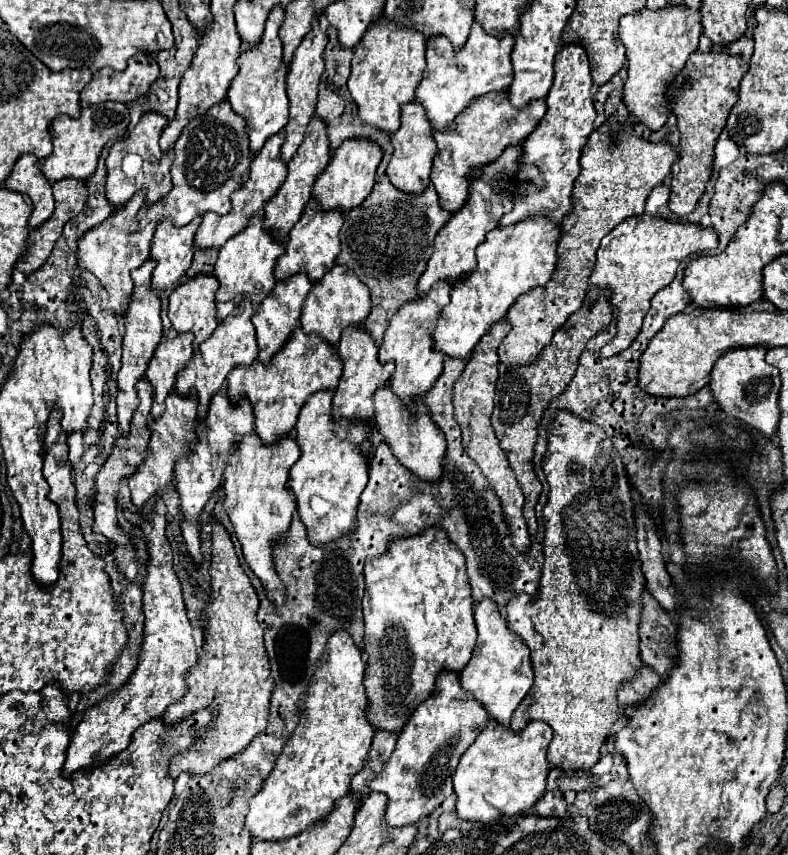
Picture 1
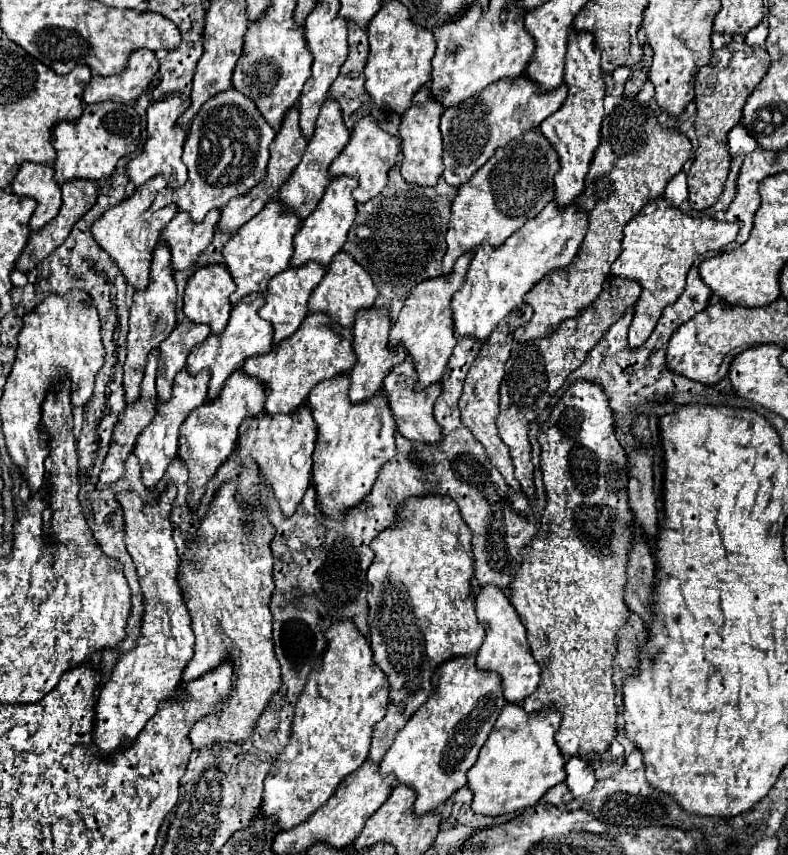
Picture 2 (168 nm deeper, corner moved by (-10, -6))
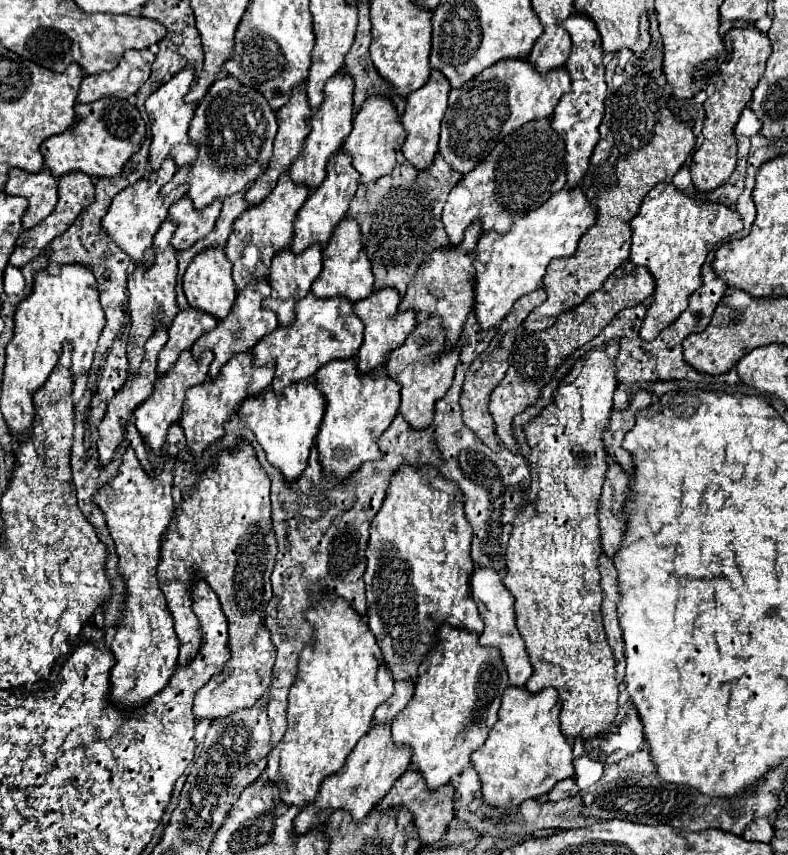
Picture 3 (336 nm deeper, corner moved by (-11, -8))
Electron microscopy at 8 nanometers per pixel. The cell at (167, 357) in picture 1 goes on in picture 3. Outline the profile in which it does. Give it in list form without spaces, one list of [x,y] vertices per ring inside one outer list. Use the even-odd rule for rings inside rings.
[[[192,307],[178,311],[170,325],[170,339],[158,353],[158,375],[164,375],[178,359],[184,349],[190,349],[196,339],[218,325],[218,319],[210,313],[196,311]]]

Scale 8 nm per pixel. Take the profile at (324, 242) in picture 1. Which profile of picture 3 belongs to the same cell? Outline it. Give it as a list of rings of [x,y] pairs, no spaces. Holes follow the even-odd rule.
[[[342,149],[330,157],[330,161],[326,165],[326,179],[322,181],[320,187],[316,187],[310,193],[306,203],[300,207],[300,213],[296,215],[294,239],[292,239],[292,251],[294,253],[304,251],[314,241],[326,245],[334,227],[338,225],[338,221],[348,213],[348,205],[350,205],[350,201],[356,193],[356,187],[358,187],[358,173],[350,161],[352,161],[352,157],[348,153],[344,153]]]

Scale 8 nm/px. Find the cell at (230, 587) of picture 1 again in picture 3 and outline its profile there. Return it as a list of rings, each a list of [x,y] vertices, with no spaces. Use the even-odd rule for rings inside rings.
[[[240,441],[234,449],[230,451],[222,451],[202,473],[200,473],[200,479],[192,485],[192,491],[188,495],[182,497],[182,503],[174,509],[174,517],[170,521],[170,525],[166,527],[162,539],[160,539],[160,563],[158,563],[158,583],[160,583],[160,589],[166,597],[166,603],[168,603],[168,609],[174,617],[174,629],[176,629],[176,635],[180,639],[180,657],[178,657],[178,663],[186,663],[190,661],[194,655],[196,655],[196,649],[200,647],[200,633],[198,633],[198,621],[196,621],[196,615],[192,613],[192,601],[188,597],[190,593],[190,587],[192,587],[192,579],[204,579],[212,591],[218,595],[220,599],[220,607],[226,615],[228,621],[228,649],[230,649],[230,661],[226,664],[225,668],[214,675],[194,697],[194,715],[196,719],[218,719],[218,717],[226,717],[228,713],[232,713],[234,709],[246,709],[248,705],[254,705],[256,699],[268,689],[270,681],[272,681],[272,665],[274,665],[274,657],[276,657],[276,651],[272,649],[272,641],[268,637],[268,631],[264,629],[264,609],[268,605],[268,601],[272,599],[272,585],[270,585],[270,573],[274,569],[274,563],[276,563],[276,553],[278,553],[278,547],[276,547],[276,537],[274,537],[274,531],[272,531],[272,515],[270,515],[270,477],[268,473],[260,467],[258,459],[256,459],[256,453],[252,449],[252,445],[248,441]]]

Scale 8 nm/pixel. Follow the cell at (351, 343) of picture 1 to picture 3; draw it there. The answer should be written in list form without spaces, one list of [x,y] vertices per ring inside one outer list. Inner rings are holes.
[[[384,287],[380,291],[374,291],[370,297],[354,303],[354,311],[366,327],[362,347],[358,349],[358,369],[360,369],[360,373],[368,373],[370,369],[384,365],[386,359],[388,359],[388,353],[392,349],[396,349],[396,345],[402,345],[404,339],[414,329],[416,313],[412,309],[406,311],[406,313],[400,313],[398,305],[400,305],[400,295],[394,287]]]

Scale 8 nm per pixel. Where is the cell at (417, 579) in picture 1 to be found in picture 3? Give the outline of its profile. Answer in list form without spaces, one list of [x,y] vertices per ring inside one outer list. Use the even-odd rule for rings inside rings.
[[[402,463],[390,479],[380,511],[370,521],[370,539],[366,547],[368,565],[364,573],[368,627],[374,633],[382,649],[384,663],[392,671],[394,679],[418,677],[420,661],[438,643],[438,625],[450,623],[476,633],[484,629],[478,607],[470,597],[470,573],[474,571],[474,563],[470,559],[470,539],[472,527],[464,515],[464,495],[460,487],[442,477],[432,465]]]

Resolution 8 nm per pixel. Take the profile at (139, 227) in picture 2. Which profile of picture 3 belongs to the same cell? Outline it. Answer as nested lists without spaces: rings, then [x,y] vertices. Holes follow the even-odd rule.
[[[168,155],[162,163],[162,167],[154,173],[150,173],[148,177],[142,177],[138,183],[134,185],[128,185],[126,189],[122,189],[106,217],[102,219],[102,227],[104,231],[112,237],[112,241],[116,241],[116,245],[120,245],[120,249],[124,249],[134,261],[142,261],[144,265],[152,265],[154,261],[154,249],[152,249],[152,237],[154,233],[160,229],[162,221],[168,217],[168,209],[174,201],[178,201],[186,191],[188,191],[188,185],[178,185],[176,189],[172,189],[172,193],[168,193],[166,197],[160,195],[160,189],[164,187],[164,183],[168,183],[172,179],[176,171],[176,163],[174,163],[174,157]]]

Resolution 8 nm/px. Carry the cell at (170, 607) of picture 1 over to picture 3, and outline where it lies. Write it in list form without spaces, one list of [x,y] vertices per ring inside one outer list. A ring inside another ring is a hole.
[[[128,449],[122,457],[118,473],[108,479],[94,495],[94,503],[106,517],[110,537],[118,553],[118,573],[126,583],[126,607],[116,625],[116,635],[112,641],[112,653],[116,665],[112,669],[112,703],[118,707],[140,707],[152,695],[162,691],[178,661],[180,641],[174,633],[174,621],[168,613],[166,599],[158,587],[156,567],[160,561],[160,537],[168,527],[174,501],[172,501],[172,467],[174,461],[168,457],[164,469],[158,477],[150,477],[134,453]]]

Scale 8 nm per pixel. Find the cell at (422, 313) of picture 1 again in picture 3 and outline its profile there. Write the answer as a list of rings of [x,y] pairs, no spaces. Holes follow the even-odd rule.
[[[478,219],[476,223],[472,223],[466,229],[462,243],[458,243],[456,247],[450,245],[450,247],[442,247],[442,249],[432,251],[430,257],[420,263],[420,267],[418,267],[416,275],[412,277],[412,281],[408,283],[408,291],[400,303],[400,311],[414,309],[418,321],[428,319],[430,315],[440,315],[442,327],[448,333],[448,345],[456,343],[458,337],[462,335],[464,321],[466,321],[466,317],[472,309],[472,303],[474,303],[474,267],[472,267],[472,261],[476,257],[476,243],[478,243],[480,235],[482,235],[482,221]]]

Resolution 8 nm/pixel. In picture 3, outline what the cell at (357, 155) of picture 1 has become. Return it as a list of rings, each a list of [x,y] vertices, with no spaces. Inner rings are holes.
[[[372,95],[364,101],[362,109],[354,115],[354,127],[346,137],[342,149],[352,157],[352,167],[360,173],[360,183],[370,183],[388,175],[396,163],[396,151],[402,147],[406,131],[400,123],[394,103],[384,95]]]

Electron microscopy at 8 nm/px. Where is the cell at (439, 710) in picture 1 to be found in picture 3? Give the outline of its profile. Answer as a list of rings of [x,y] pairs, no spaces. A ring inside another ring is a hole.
[[[444,623],[436,635],[438,645],[424,657],[418,667],[412,699],[392,721],[392,739],[412,747],[412,767],[424,775],[428,789],[438,789],[440,785],[450,783],[454,775],[460,775],[470,765],[470,755],[476,747],[484,745],[488,731],[498,719],[502,693],[508,687],[508,673],[500,651],[496,647],[482,647],[478,633],[456,629]]]

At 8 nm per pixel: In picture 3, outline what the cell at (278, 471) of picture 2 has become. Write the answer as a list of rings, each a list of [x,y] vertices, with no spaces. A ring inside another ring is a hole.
[[[310,377],[298,381],[296,385],[288,385],[280,395],[276,395],[272,389],[266,389],[260,395],[248,397],[248,401],[242,401],[238,413],[242,421],[246,421],[246,425],[254,431],[266,453],[266,459],[284,473],[286,481],[294,481],[294,477],[306,469],[310,449],[314,447],[316,435],[320,431],[324,409],[326,399],[316,387],[316,379]]]

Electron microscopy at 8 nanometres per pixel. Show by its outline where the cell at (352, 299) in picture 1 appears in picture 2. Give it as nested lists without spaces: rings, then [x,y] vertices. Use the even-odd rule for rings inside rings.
[[[341,251],[339,255],[335,255],[335,263],[327,267],[325,279],[315,287],[313,295],[309,297],[309,313],[325,313],[331,323],[337,323],[341,327],[351,327],[355,315],[359,311],[371,309],[375,299],[377,299],[377,291],[367,271],[363,271],[363,267],[359,267],[347,253]]]

